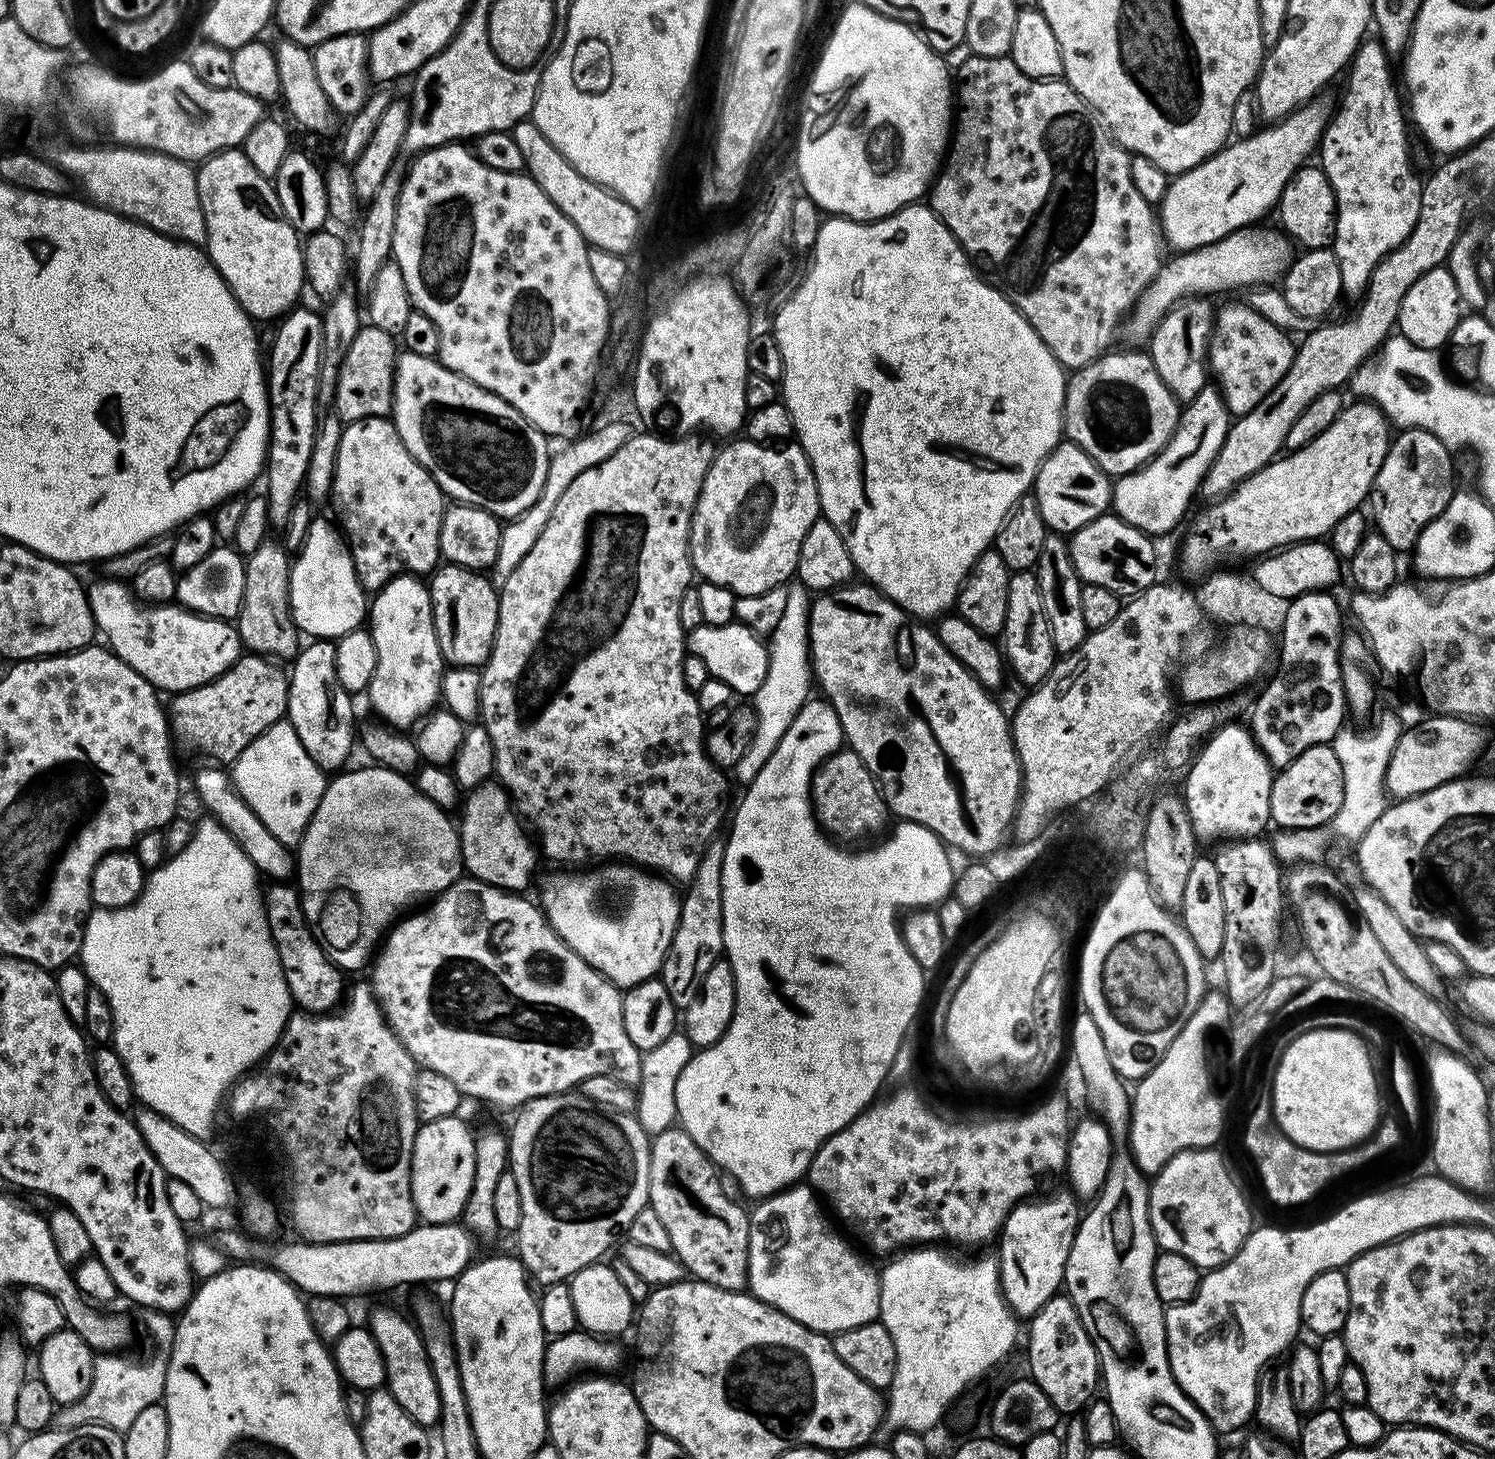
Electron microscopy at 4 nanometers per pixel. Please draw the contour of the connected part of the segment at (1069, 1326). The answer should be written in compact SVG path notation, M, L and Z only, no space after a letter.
M1057 1294L1052 1297L1038 1314L1031 1317L1028 1328L1028 1368L1030 1379L1046 1394L1046 1398L1061 1414L1076 1414L1088 1407L1090 1401L1097 1395L1098 1385L1101 1383L1100 1360L1096 1356L1094 1346L1090 1342L1084 1327L1080 1325L1078 1314L1074 1310L1072 1301L1067 1295Z

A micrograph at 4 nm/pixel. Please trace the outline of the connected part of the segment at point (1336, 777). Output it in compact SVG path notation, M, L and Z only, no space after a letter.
M1319 744L1275 773L1270 794L1271 823L1277 829L1321 828L1331 825L1343 802L1342 763L1331 744Z

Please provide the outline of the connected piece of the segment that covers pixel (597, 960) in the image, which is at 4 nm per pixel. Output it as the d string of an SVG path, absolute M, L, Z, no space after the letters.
M604 862L601 864L604 864L601 868L592 868L589 872L582 872L580 874L566 874L558 877L554 883L548 883L542 892L542 900L540 899L540 902L549 924L564 943L576 954L580 955L594 970L601 972L617 988L627 990L633 988L635 984L640 984L643 980L653 979L659 973L662 962L668 953L670 942L674 938L674 930L680 921L681 897L678 895L678 892L676 896L675 890L672 889L675 887L663 875L653 874L651 871L645 870L643 867L631 862Z

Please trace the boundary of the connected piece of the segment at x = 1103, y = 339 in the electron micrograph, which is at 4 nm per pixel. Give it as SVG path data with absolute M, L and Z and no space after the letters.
M970 56L967 59L958 72L959 76L958 74L956 76L958 83L954 135L950 140L950 151L947 153L946 163L930 188L930 195L932 194L930 207L936 213L936 217L954 234L960 247L981 269L984 267L986 271L993 272L1001 280L999 281L1001 285L1009 284L1010 287L1020 291L1011 293L1012 303L1030 322L1030 326L1039 334L1042 342L1046 342L1046 346L1052 351L1056 361L1068 370L1084 368L1093 360L1100 359L1113 347L1112 339L1116 336L1120 315L1124 311L1125 315L1135 308L1140 293L1147 288L1149 282L1160 270L1162 233L1157 213L1153 205L1148 204L1146 198L1142 198L1142 194L1138 194L1138 186L1134 186L1132 182L1132 165L1124 149L1107 131L1104 131L1105 133L1092 132L1093 113L1084 103L1084 99L1063 78L1027 76L1022 74L1022 70L1018 70L1018 66L1008 56L990 59Z

